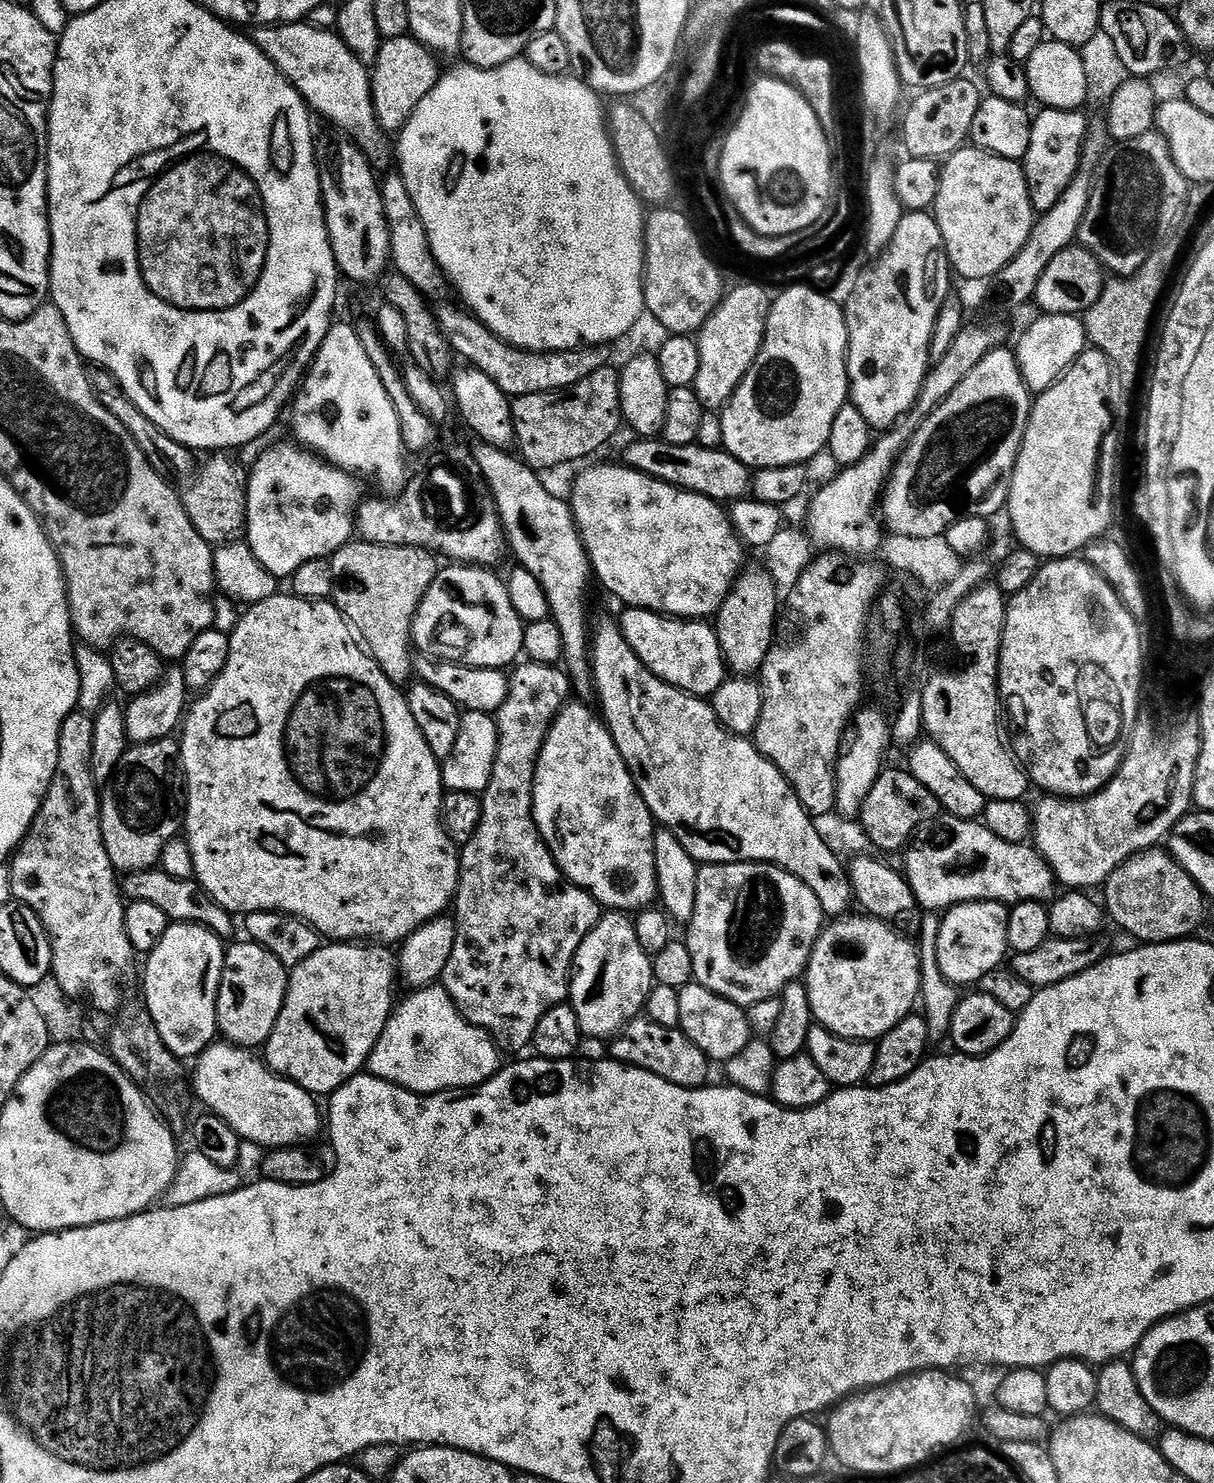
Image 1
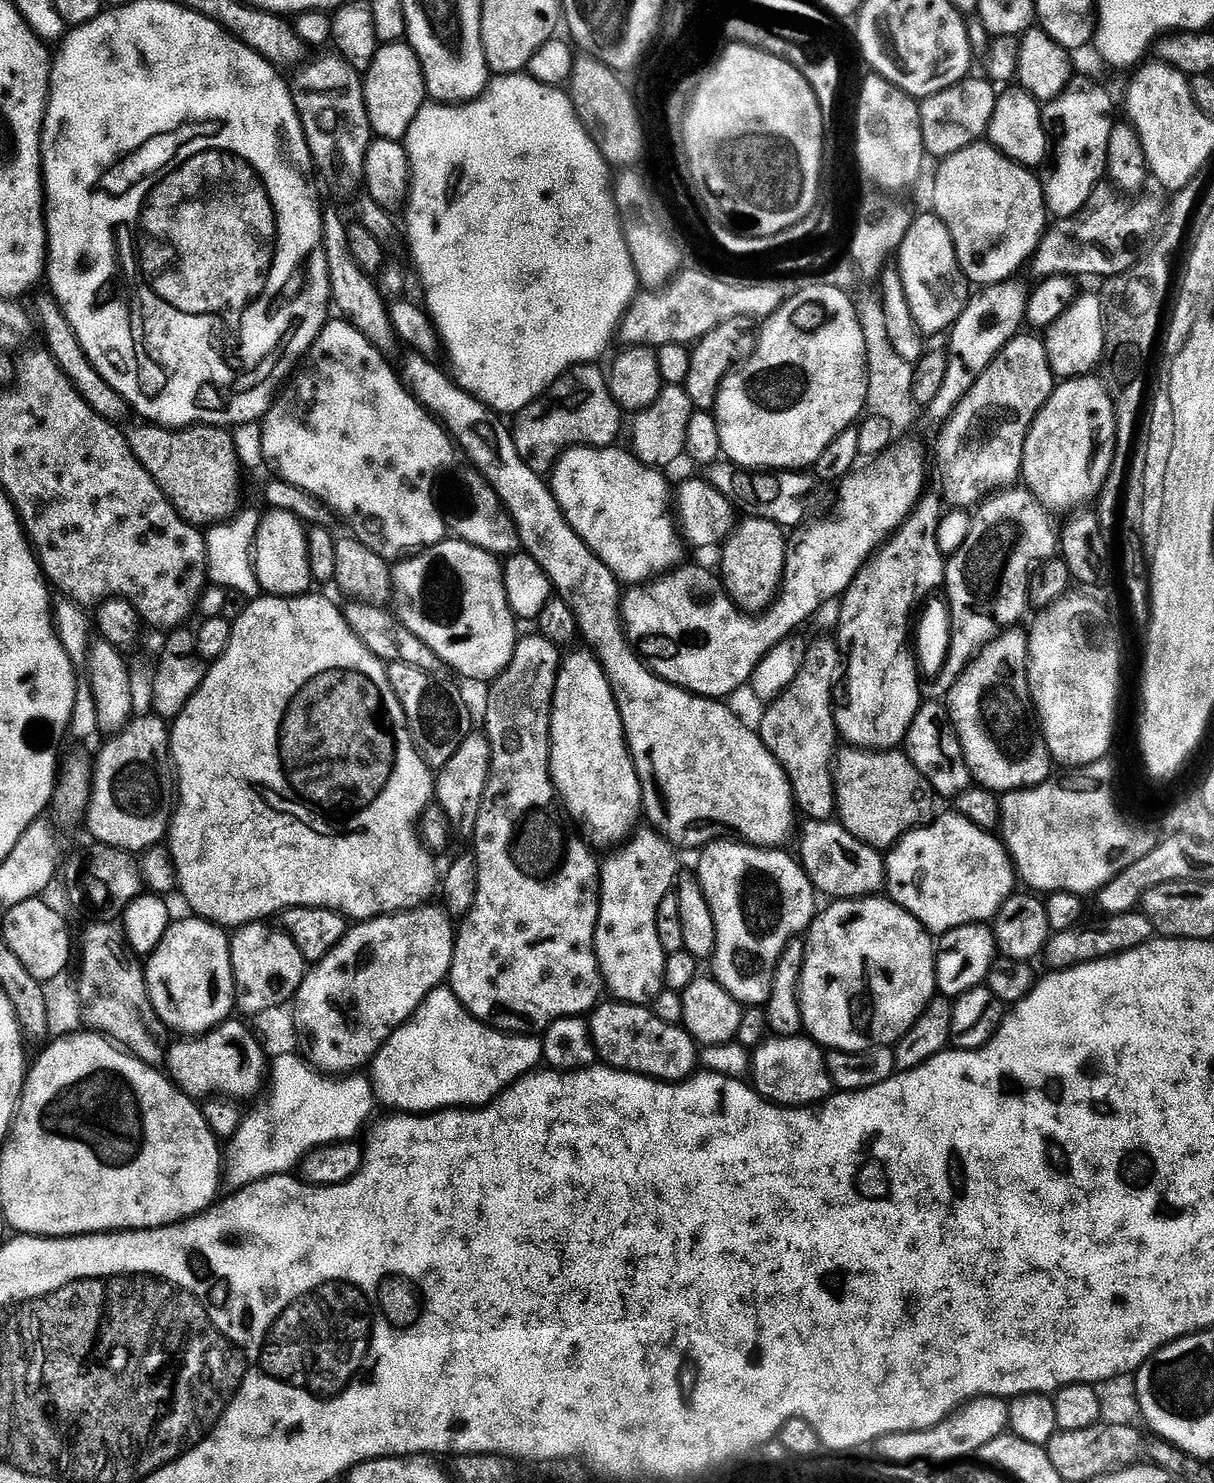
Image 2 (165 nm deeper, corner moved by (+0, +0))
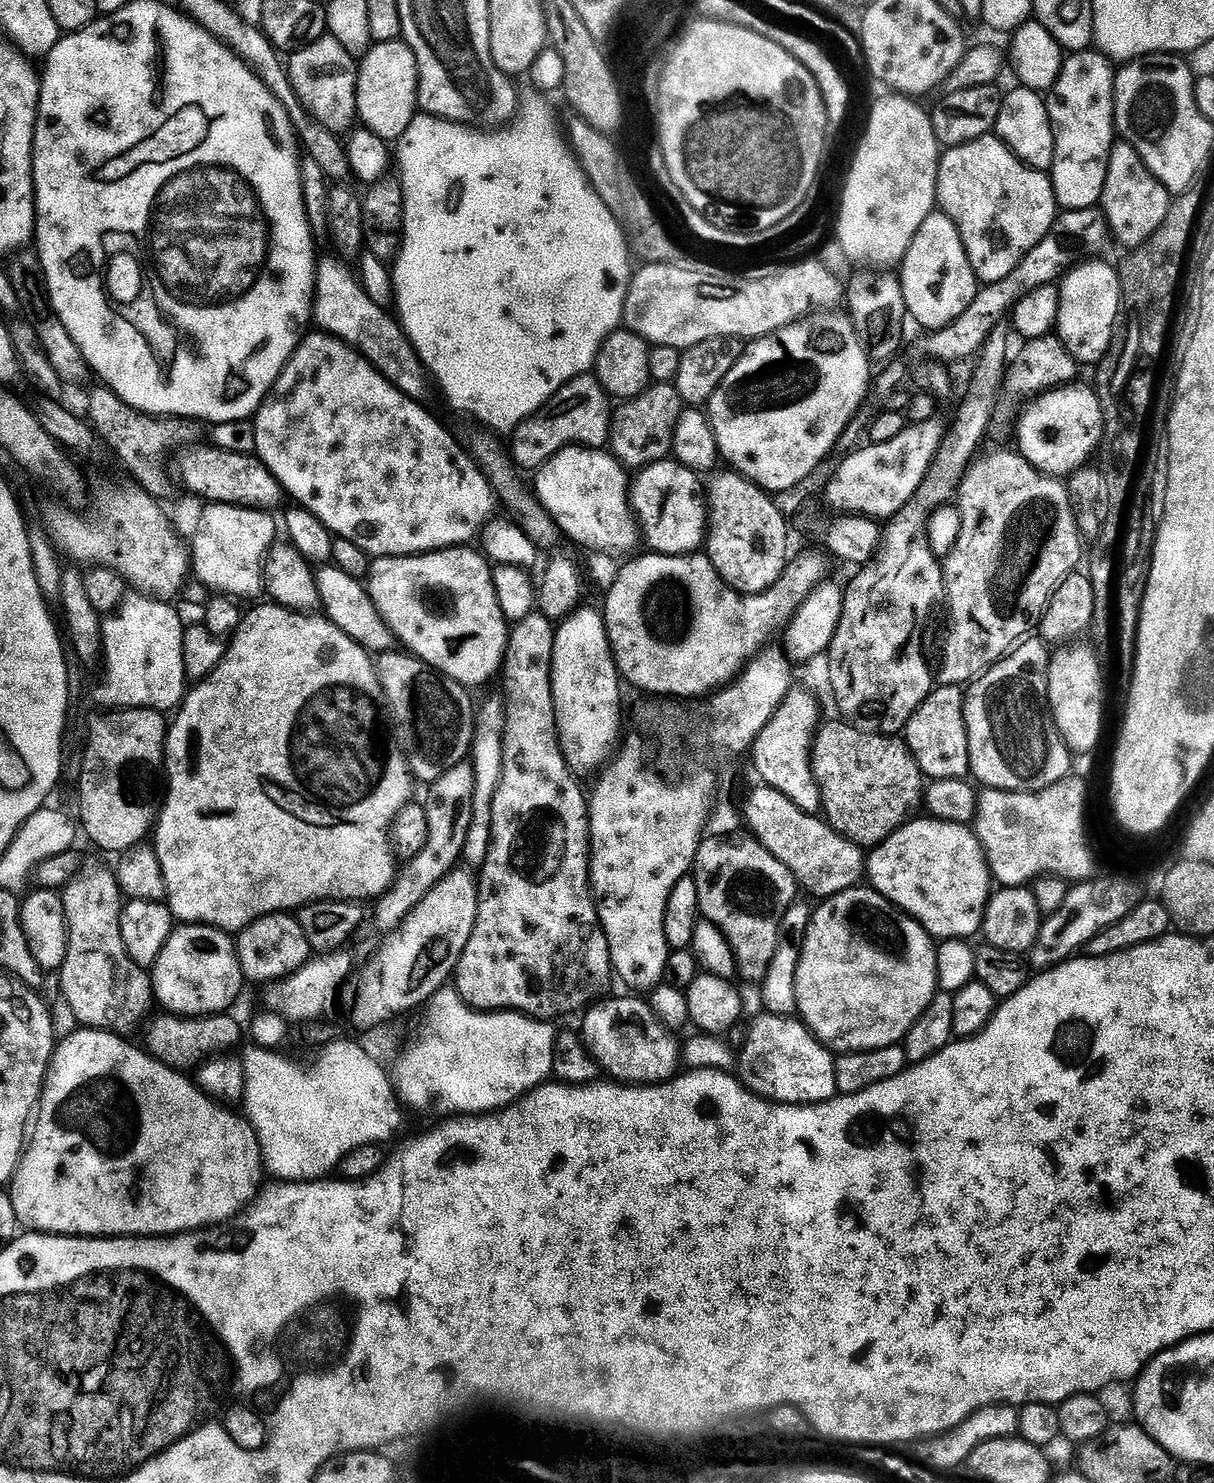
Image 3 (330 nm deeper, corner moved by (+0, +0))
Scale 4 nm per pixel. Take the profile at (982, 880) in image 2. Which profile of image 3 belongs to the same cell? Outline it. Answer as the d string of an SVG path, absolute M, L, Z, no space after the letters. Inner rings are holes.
M935 818L923 819L906 822L894 835L867 853L867 879L872 879L869 880L871 887L914 917L937 941L972 938L984 927L984 912L994 891L994 877L984 856L984 848L969 825L951 824L948 820Z

